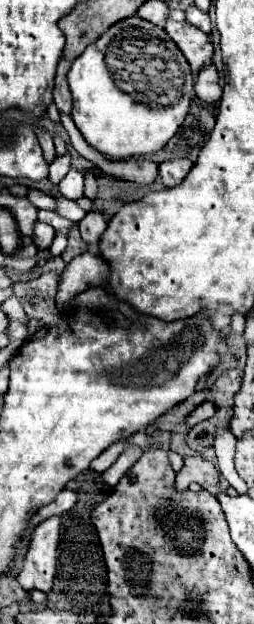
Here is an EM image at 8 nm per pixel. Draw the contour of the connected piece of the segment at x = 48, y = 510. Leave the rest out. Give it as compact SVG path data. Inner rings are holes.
M63 490L51 504L43 506L37 514L39 514L43 520L47 520L47 518L51 518L51 516L59 516L59 514L71 510L71 508L75 506L75 502L77 502L77 494L75 494L73 490Z

